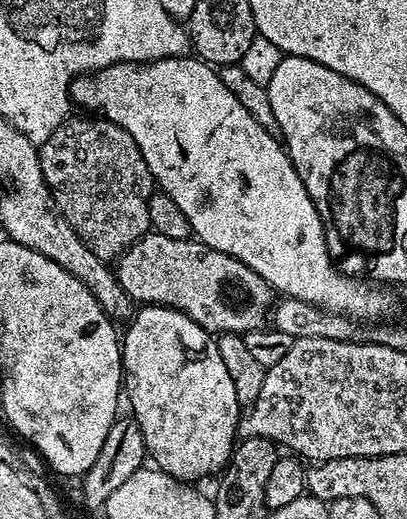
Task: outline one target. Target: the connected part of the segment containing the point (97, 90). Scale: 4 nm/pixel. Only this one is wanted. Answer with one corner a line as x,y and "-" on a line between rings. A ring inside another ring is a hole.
170,56
160,58
154,62
117,62
114,66
102,66
96,72
80,75
70,82
70,99
76,105
78,102
79,105
86,106
89,109
86,111
96,112
102,119
109,119
115,124
121,125
134,137
135,143
139,146
139,152
142,153
143,160
146,161
147,168
153,174
154,183
159,187
160,193
171,196
171,200
175,200
175,204
179,204
183,216
187,216
187,220
191,224
196,241
216,250
227,252
227,256
235,256
243,264
247,264
255,272
259,272
259,276
263,276
263,280
267,280
278,295
287,298
298,298
304,302
321,306
324,310
344,314
346,318
354,320
362,320
361,318
384,319
381,317
388,312
389,306
385,303
384,296
376,290
378,287
368,281
365,281
366,283
356,282
355,279
340,274
333,267
334,259
331,257
329,248
325,243
325,225
321,223
319,212
315,208
315,204
311,200
299,172
293,166
292,160
289,159
288,150
274,135
265,131
259,124
259,120
255,120
255,116
251,116
251,112
247,112
247,108
243,108
243,104
239,104
239,100
235,100
235,96
229,91
227,84
223,84
220,73
214,67
207,62
201,61
196,56
181,57

